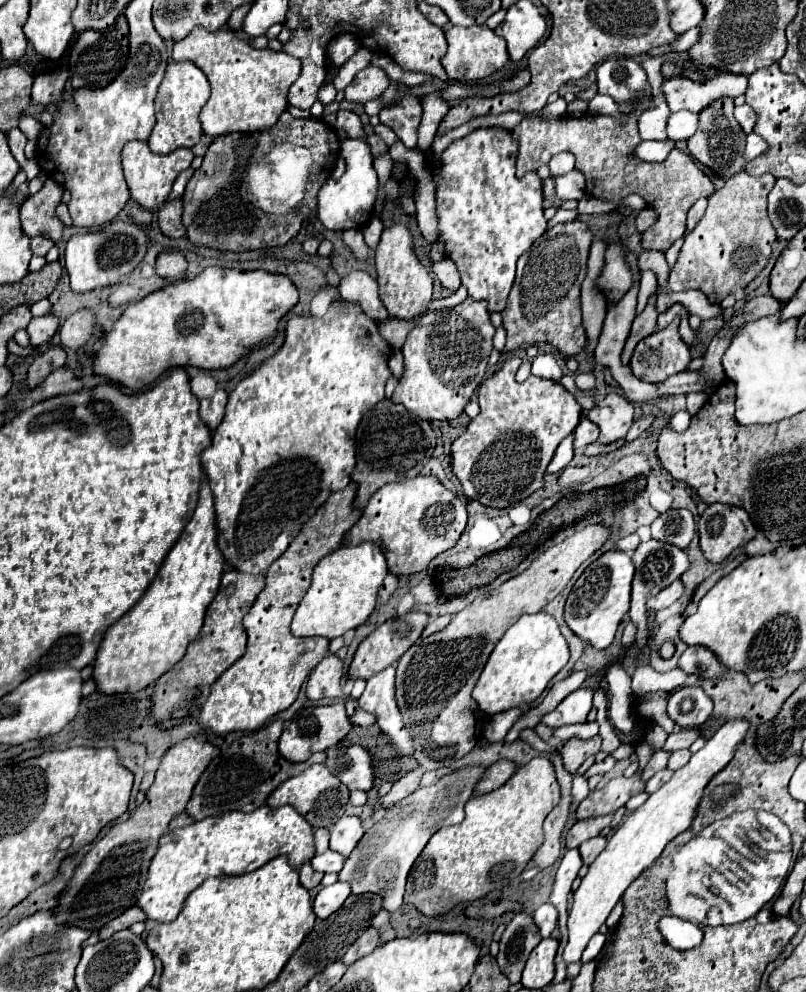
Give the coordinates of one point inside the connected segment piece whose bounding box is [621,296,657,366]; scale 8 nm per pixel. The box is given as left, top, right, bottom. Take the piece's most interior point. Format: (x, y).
(644, 324)

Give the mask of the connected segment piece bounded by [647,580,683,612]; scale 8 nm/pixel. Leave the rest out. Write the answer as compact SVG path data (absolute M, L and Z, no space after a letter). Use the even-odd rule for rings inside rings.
M675 580L671 586L667 586L665 590L661 590L657 596L653 596L653 598L647 600L647 610L653 610L653 612L663 610L663 608L671 606L681 594L683 594L683 584L681 584L681 580Z

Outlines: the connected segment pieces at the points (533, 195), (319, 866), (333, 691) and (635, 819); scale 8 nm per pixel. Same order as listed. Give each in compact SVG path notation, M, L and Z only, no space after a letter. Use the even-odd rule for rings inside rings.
M479 128L471 134L467 134L465 138L453 142L443 154L441 154L441 184L437 188L437 216L439 216L439 232L445 240L445 256L449 256L459 274L461 274L461 284L469 290L469 296L473 300L485 300L487 302L487 310L489 312L501 312L503 306L505 306L505 300L509 296L509 290L513 286L513 280L515 280L515 264L519 260L521 254L525 254L531 244L547 230L547 220L543 216L543 194L541 194L541 178L537 176L537 172L527 172L523 178L517 178L513 172L515 172L515 140L511 138L511 134L505 130L505 128Z
M327 850L323 854L317 854L313 860L311 860L311 866L319 872L339 872L345 864L345 856L339 854L339 852L333 852L333 850Z
M327 654L311 672L307 682L307 698L321 700L331 696L341 696L341 676L343 660L337 654Z
M733 720L723 724L707 742L705 746L691 756L691 760L679 768L673 778L663 784L657 792L649 796L649 800L631 812L625 822L617 828L617 832L607 842L607 848L595 858L595 862L589 866L589 872L583 876L581 886L573 894L573 906L569 910L569 944L565 946L563 960L567 964L581 962L581 954L587 946L587 942L599 932L599 928L605 924L609 912L615 908L615 904L621 900L623 892L629 888L629 884L649 866L655 864L655 860L661 856L667 842L671 842L677 834L685 832L691 826L695 808L703 796L703 790L707 782L727 766L727 762L733 758L735 746L743 740L749 724L745 720Z

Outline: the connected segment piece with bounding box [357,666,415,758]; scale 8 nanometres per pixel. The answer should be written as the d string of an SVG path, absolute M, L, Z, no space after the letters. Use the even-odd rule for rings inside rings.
M395 666L385 668L367 680L367 688L357 700L359 706L375 714L381 730L391 738L393 748L401 758L413 758L415 738L403 722L403 714L395 700Z

